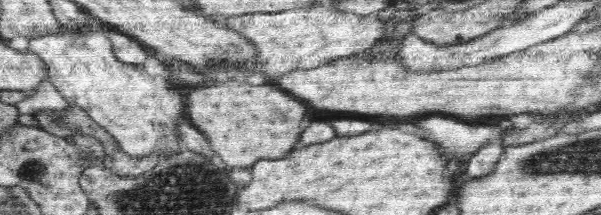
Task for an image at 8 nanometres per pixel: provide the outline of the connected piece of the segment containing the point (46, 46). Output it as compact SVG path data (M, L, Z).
M102 22L96 24L94 28L78 32L68 31L64 25L60 25L57 33L50 33L49 35L31 38L29 40L27 50L36 53L43 60L45 63L47 80L49 80L60 91L60 94L62 94L70 104L76 105L86 111L86 114L88 114L96 124L99 124L117 140L120 148L126 152L126 154L129 156L136 156L137 158L144 158L144 156L148 156L148 154L154 151L156 151L156 153L161 157L172 156L172 154L178 153L176 150L178 150L178 139L180 138L177 133L176 120L178 120L182 115L186 115L186 106L185 104L182 104L182 100L185 100L186 90L176 86L171 86L171 83L168 83L168 80L165 80L162 76L152 77L142 69L141 65L133 65L118 60L114 54L112 43L108 40L106 35L102 34L102 32L104 32L102 30Z

